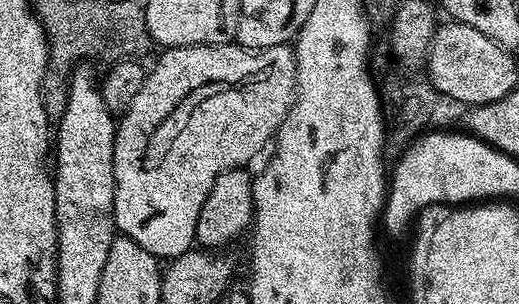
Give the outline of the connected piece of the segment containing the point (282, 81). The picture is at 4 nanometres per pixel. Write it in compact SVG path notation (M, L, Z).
M236 44L223 46L171 46L160 51L157 63L148 67L143 88L135 95L135 100L120 115L117 122L117 139L115 140L115 208L113 209L113 225L124 237L135 240L139 248L147 248L158 260L172 260L183 256L194 249L197 241L197 221L199 212L203 212L203 204L215 184L215 180L223 172L248 167L249 161L277 137L277 129L283 124L287 112L297 93L297 56L292 45L272 46L266 50L244 50Z

